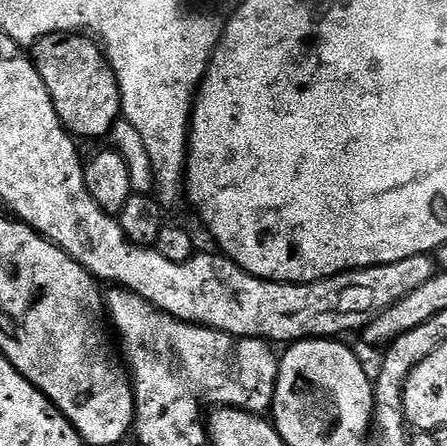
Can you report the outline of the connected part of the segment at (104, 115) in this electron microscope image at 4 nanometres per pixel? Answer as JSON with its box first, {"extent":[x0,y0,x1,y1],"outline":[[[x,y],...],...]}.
{"extent":[30,34,122,137],"outline":[[[84,34],[44,36],[31,45],[30,59],[36,65],[42,82],[46,82],[58,118],[73,137],[107,137],[111,133],[122,116],[120,91],[104,49],[95,39]]]}

